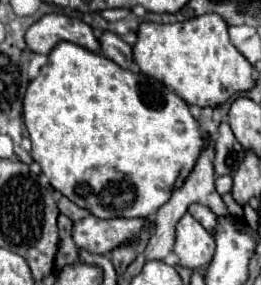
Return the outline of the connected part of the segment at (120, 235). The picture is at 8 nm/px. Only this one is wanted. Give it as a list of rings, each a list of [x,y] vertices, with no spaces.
[[[87,216],[85,220],[73,222],[73,242],[91,254],[107,254],[119,244],[137,238],[139,230],[145,226],[145,218],[111,218],[101,220],[97,216]]]

